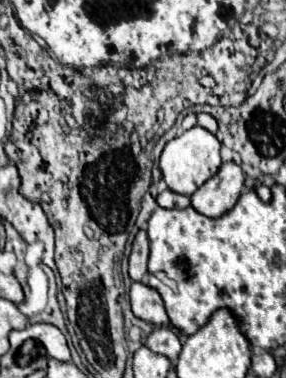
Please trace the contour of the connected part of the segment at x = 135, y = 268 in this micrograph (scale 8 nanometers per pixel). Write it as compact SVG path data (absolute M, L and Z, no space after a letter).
M139 230L133 240L133 252L129 258L129 276L133 280L145 282L145 276L149 276L147 260L149 260L149 238L145 230Z

